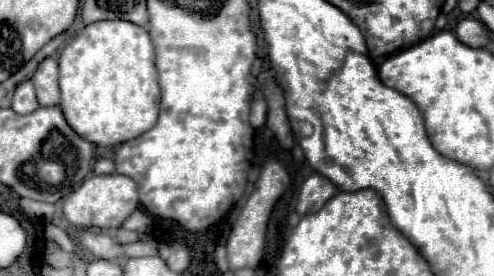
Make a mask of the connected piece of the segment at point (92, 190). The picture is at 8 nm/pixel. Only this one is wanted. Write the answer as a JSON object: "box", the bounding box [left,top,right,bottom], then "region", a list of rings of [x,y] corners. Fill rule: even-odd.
{"box":[63,174,139,230],"region":[[[107,174],[107,176],[85,178],[85,182],[65,198],[63,214],[77,228],[107,230],[107,228],[119,228],[137,208],[139,208],[137,184],[129,176]]]}

